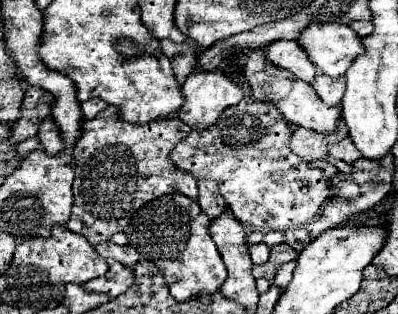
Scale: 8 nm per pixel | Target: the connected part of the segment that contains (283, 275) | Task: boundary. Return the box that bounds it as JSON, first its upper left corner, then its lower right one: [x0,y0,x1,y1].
[273,262,295,292]

